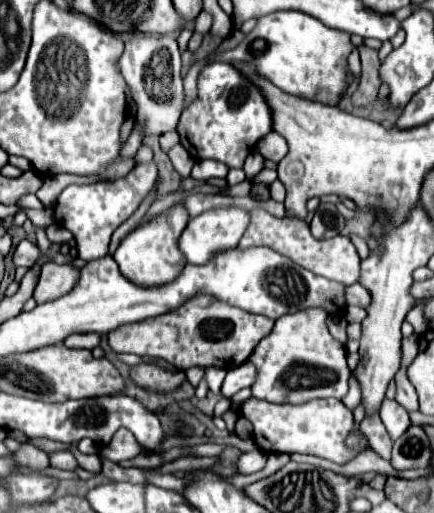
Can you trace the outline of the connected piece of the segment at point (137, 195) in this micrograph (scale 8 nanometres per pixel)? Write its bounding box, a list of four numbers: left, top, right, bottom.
[54,161,158,261]

